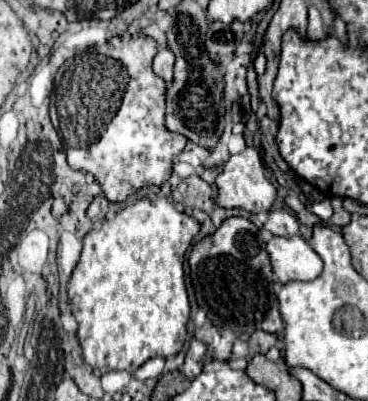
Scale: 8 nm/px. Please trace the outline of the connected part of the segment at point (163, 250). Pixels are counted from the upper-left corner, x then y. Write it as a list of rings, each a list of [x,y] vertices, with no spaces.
[[[140,198],[122,208],[112,220],[84,236],[82,256],[68,284],[72,314],[78,320],[78,340],[84,360],[100,372],[126,370],[134,372],[148,358],[176,356],[186,342],[186,324],[190,316],[190,302],[184,286],[184,256],[200,222],[186,212],[176,210],[168,198]]]

